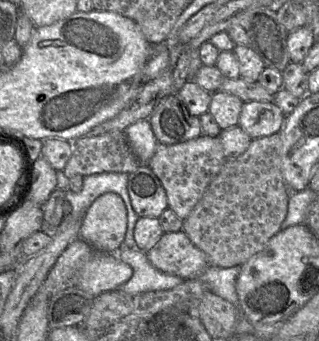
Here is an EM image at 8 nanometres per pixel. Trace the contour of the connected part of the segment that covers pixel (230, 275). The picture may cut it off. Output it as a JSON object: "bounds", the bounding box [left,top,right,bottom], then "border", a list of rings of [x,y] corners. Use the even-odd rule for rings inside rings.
{"bounds":[197,266,240,306],"border":[[[208,266],[197,279],[205,283],[208,289],[219,297],[238,306],[239,300],[236,291],[236,281],[240,271],[240,266],[228,268]]]}

